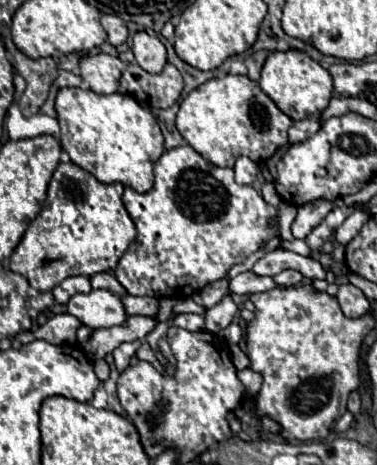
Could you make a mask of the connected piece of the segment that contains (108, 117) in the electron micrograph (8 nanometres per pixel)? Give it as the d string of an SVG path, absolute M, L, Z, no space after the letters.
M63 87L57 93L55 109L57 109L59 127L61 127L61 139L59 139L61 147L67 151L67 155L71 157L75 165L95 175L101 183L123 183L127 187L133 187L139 193L149 191L153 187L153 165L165 151L163 135L151 111L141 107L137 99L133 99L131 95L121 95L121 93L97 95L91 89Z

